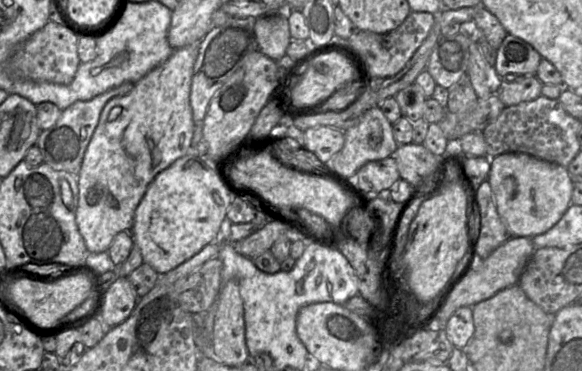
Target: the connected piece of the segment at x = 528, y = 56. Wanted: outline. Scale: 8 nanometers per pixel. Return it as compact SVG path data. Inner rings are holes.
M507 33L496 50L495 70L503 80L536 75L541 55L527 42Z

